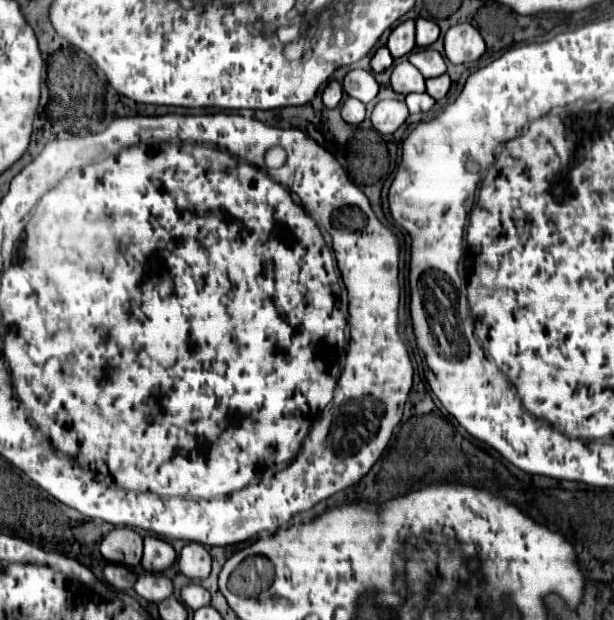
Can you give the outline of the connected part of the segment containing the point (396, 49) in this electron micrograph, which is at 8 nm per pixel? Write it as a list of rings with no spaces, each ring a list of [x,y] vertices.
[[[407,19],[397,25],[389,35],[387,47],[395,59],[409,55],[415,49],[415,21]]]

